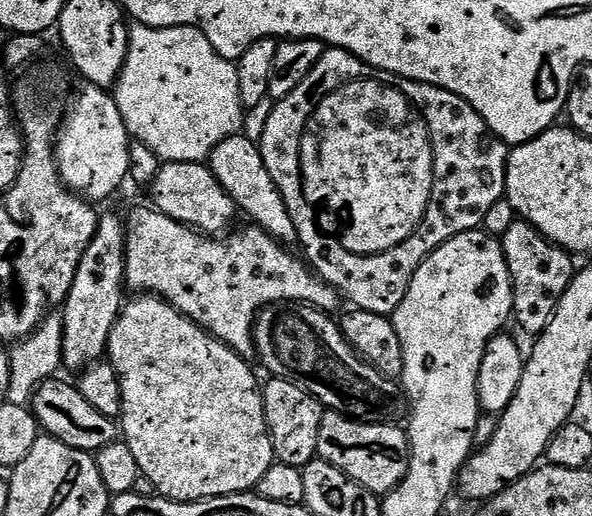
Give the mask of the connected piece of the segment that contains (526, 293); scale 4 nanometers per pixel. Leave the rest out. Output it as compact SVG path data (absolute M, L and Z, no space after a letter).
M520 218L499 239L513 283L512 319L515 324L517 320L523 331L540 334L551 322L559 306L559 298L567 294L567 286L573 280L575 271L574 257Z

